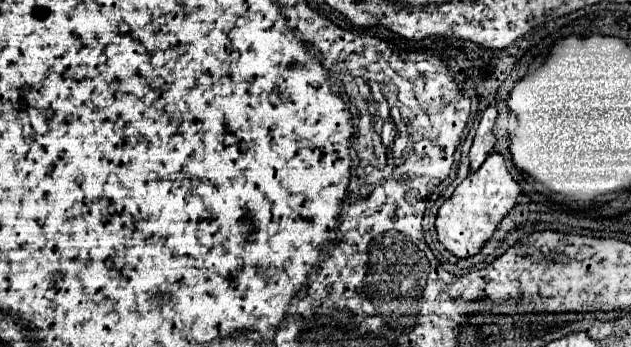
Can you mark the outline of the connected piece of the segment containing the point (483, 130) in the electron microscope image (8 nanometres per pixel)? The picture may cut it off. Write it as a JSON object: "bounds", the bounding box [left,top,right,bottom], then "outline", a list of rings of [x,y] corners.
{"bounds":[470,106,498,170],"outline":[[[488,106],[482,114],[480,126],[476,130],[476,136],[474,136],[474,142],[470,148],[470,168],[472,170],[478,170],[484,164],[484,160],[492,154],[492,148],[496,144],[496,136],[492,132],[492,126],[494,126],[496,116],[498,116],[496,106]]]}

